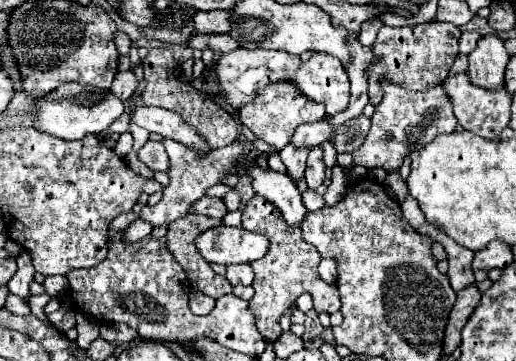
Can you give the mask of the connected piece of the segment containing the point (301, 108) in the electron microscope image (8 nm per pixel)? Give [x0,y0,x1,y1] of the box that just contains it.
[238,80,326,150]

